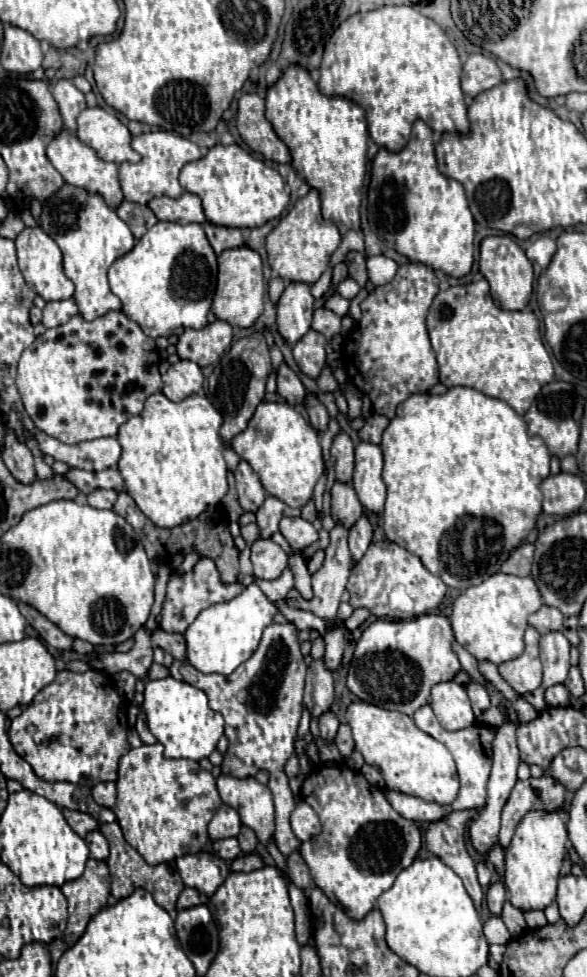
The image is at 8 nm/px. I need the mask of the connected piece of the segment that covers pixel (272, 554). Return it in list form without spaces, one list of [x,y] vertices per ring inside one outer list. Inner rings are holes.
[[[257,539],[251,545],[251,563],[253,573],[259,579],[273,581],[281,575],[281,571],[287,567],[287,553],[273,543],[271,539]]]

